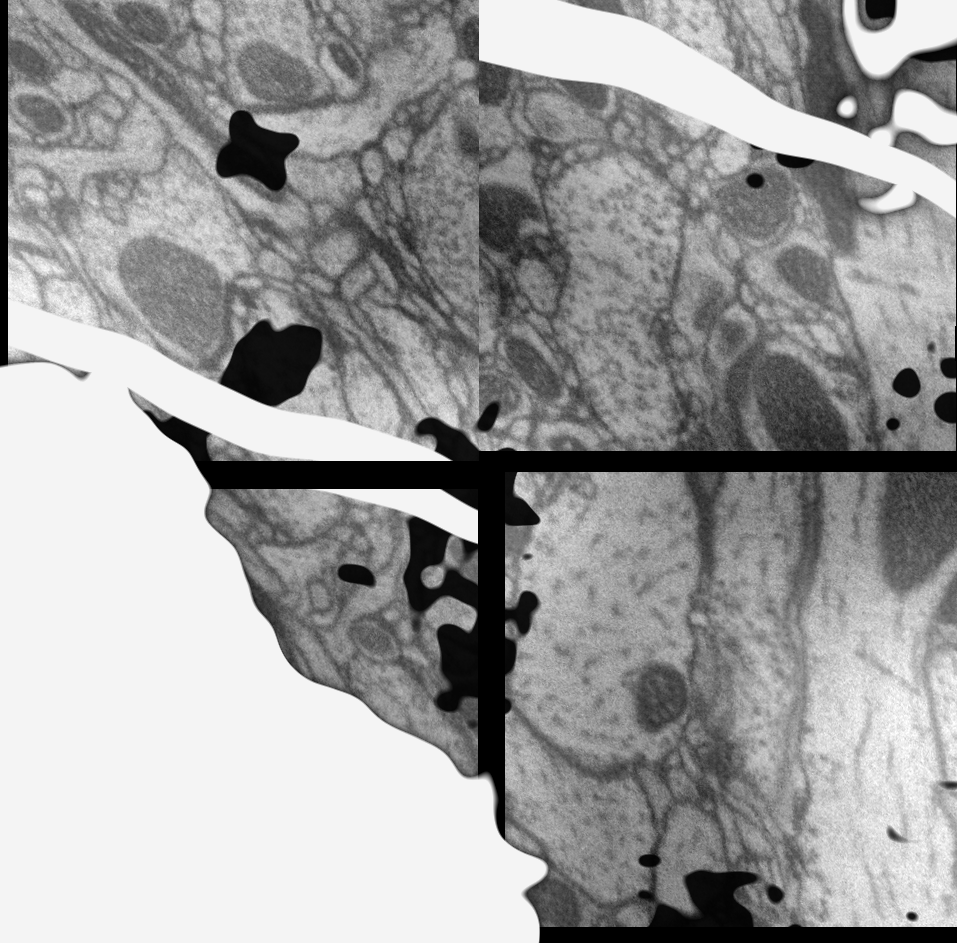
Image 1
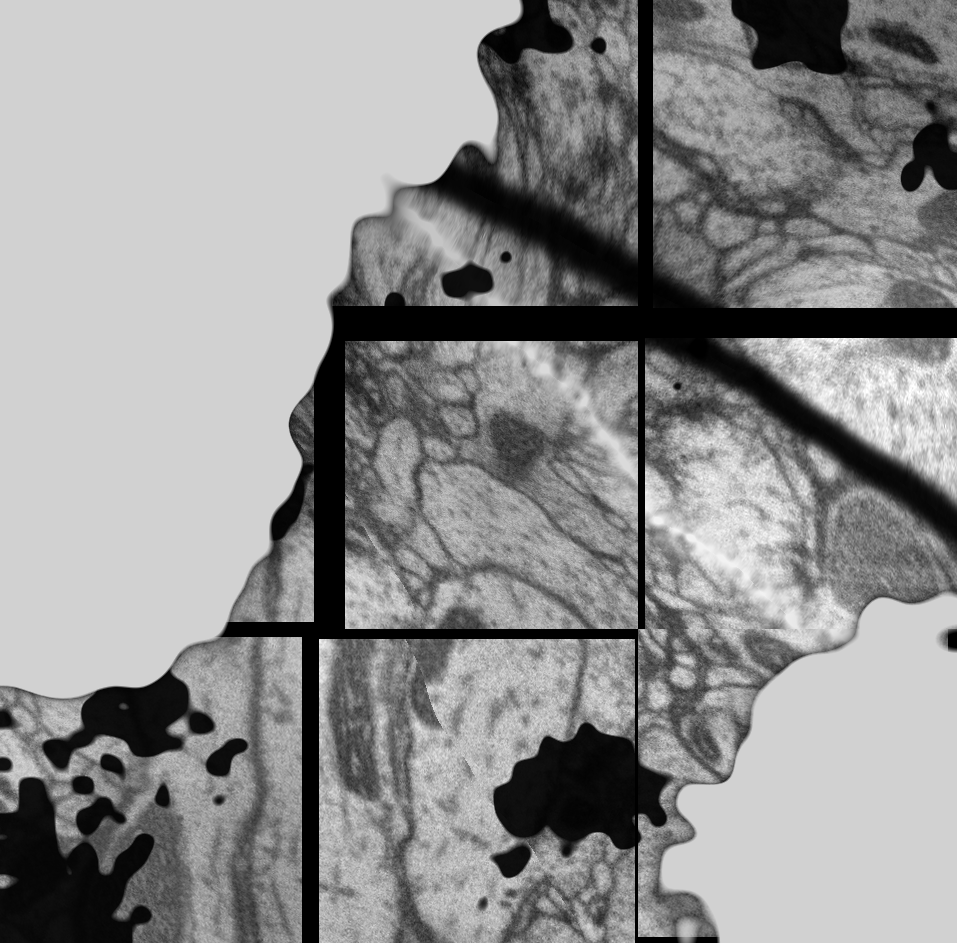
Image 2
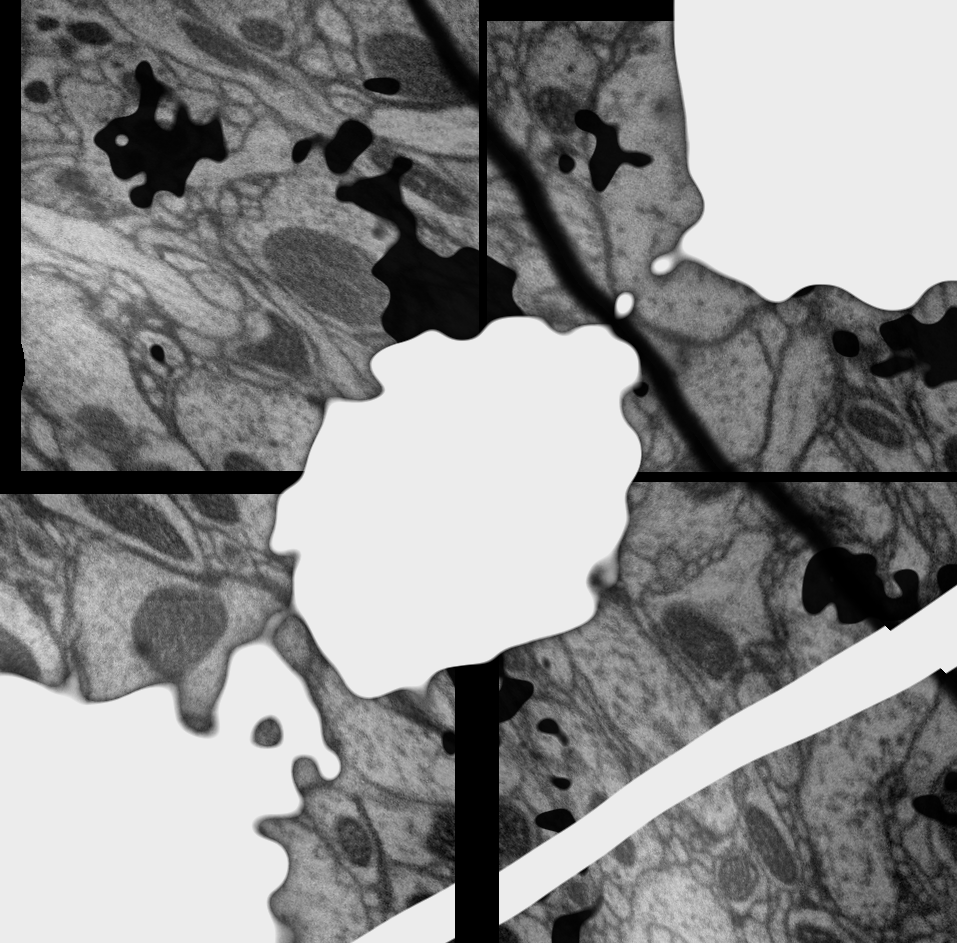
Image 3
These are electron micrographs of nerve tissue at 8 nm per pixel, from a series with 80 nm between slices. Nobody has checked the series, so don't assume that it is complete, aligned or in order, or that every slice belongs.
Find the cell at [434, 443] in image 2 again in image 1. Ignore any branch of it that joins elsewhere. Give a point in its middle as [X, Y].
[634, 919]

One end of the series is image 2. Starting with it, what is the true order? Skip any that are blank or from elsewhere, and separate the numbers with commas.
2, 3, 1

